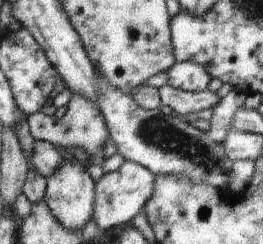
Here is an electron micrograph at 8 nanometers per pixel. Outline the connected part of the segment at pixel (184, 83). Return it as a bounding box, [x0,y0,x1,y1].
[168,61,212,93]

